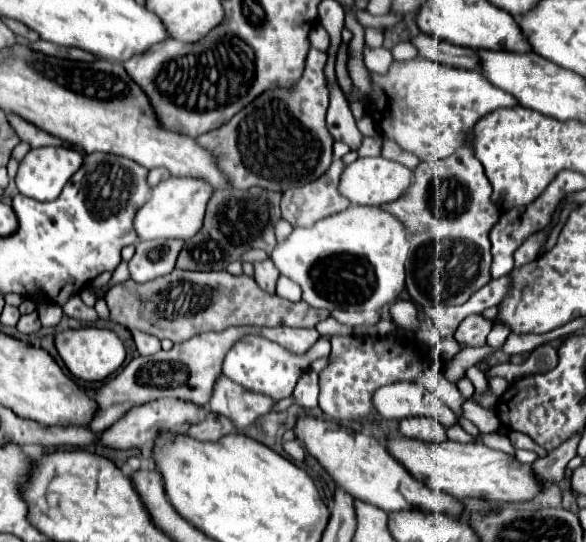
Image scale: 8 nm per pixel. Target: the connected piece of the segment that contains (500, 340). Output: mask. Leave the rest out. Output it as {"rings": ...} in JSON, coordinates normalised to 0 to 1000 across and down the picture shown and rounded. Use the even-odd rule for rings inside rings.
{"rings":[[[848,596],[848,600],[841,603],[841,611],[834,614],[831,633],[834,633],[838,640],[855,640],[855,637],[862,633],[862,625],[865,625],[869,614],[872,614],[872,611],[869,611],[869,600],[862,600],[862,596]]]}

